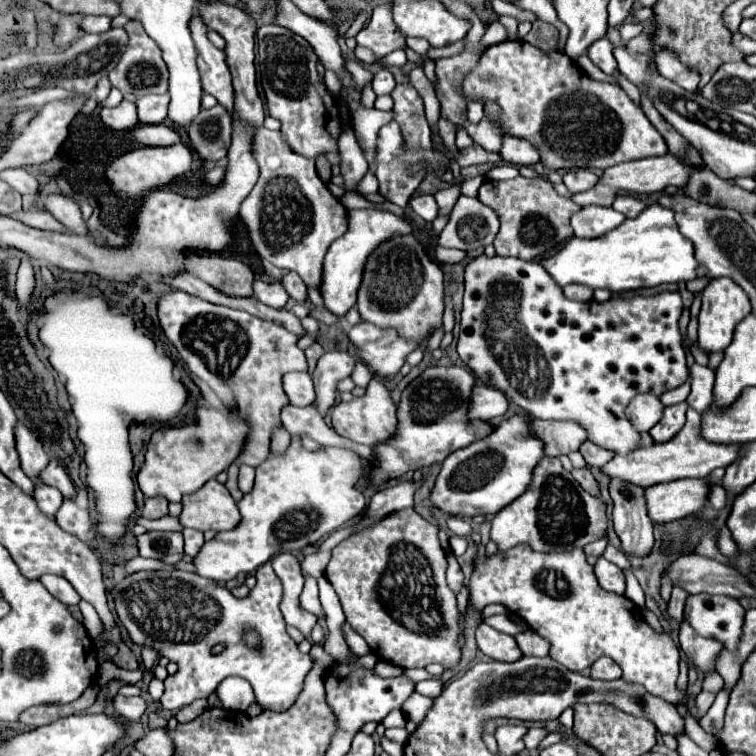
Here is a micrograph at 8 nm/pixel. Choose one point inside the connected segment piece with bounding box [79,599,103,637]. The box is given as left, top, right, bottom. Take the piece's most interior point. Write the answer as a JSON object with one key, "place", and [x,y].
{"place":[92,623]}

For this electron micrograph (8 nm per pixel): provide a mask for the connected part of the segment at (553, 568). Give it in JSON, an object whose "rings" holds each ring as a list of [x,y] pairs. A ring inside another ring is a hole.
{"rings":[[[483,545],[477,549],[479,553],[469,583],[475,609],[481,611],[489,603],[505,605],[549,641],[549,657],[569,671],[583,671],[603,655],[613,657],[627,681],[641,683],[649,693],[669,703],[685,701],[691,717],[697,723],[701,721],[703,715],[695,707],[695,697],[677,689],[679,649],[673,639],[665,631],[655,633],[639,615],[641,609],[635,607],[633,601],[603,591],[595,579],[593,567],[585,561],[583,549],[573,549],[569,553],[537,553],[527,545],[519,545],[505,557],[497,553],[489,559],[485,557]]]}

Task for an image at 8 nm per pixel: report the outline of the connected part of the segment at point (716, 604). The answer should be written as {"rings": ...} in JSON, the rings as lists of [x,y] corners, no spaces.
{"rings":[[[689,595],[685,619],[703,637],[715,637],[725,649],[733,651],[741,639],[745,609],[737,599],[723,595]]]}

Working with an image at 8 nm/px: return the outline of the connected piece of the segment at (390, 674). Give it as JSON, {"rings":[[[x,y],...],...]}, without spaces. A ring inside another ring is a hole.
{"rings":[[[379,661],[379,663],[376,664],[374,671],[383,678],[394,678],[395,675],[401,675],[401,669],[395,667],[395,665],[389,665],[387,661]]]}

